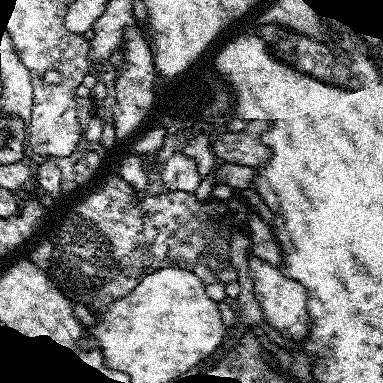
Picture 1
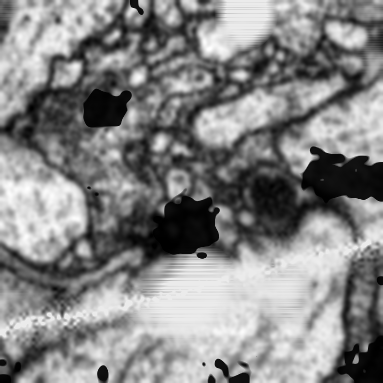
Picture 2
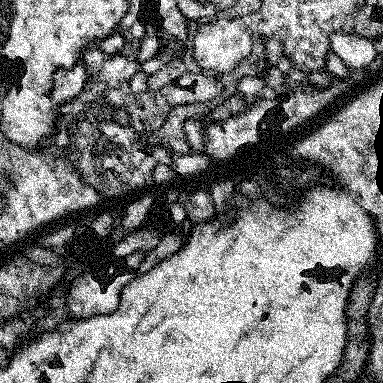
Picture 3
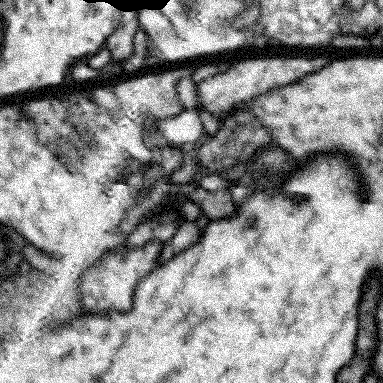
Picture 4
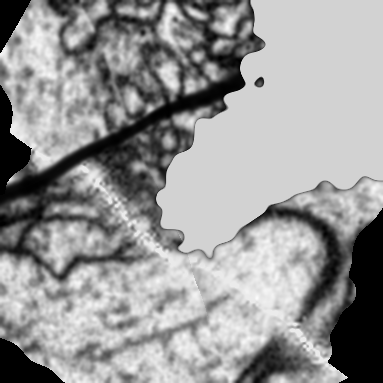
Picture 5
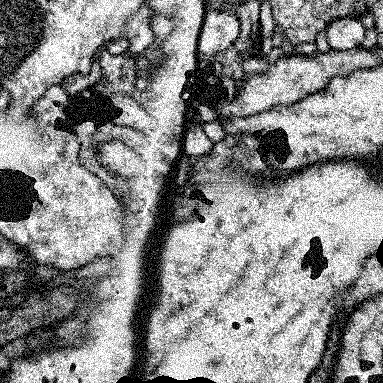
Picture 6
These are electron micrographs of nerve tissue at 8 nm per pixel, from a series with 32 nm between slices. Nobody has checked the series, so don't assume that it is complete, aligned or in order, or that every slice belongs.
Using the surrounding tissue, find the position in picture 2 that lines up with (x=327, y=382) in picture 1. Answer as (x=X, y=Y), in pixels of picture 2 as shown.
(x=44, y=369)

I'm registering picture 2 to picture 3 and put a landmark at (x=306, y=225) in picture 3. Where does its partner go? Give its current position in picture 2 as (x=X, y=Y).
(x=297, y=242)

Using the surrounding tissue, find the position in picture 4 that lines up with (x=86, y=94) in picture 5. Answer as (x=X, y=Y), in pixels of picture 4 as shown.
(x=13, y=131)

